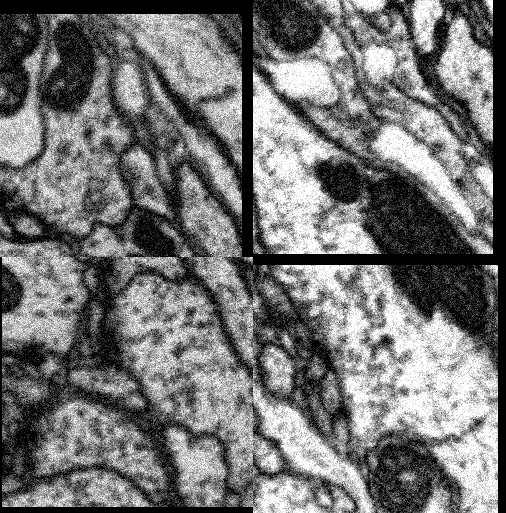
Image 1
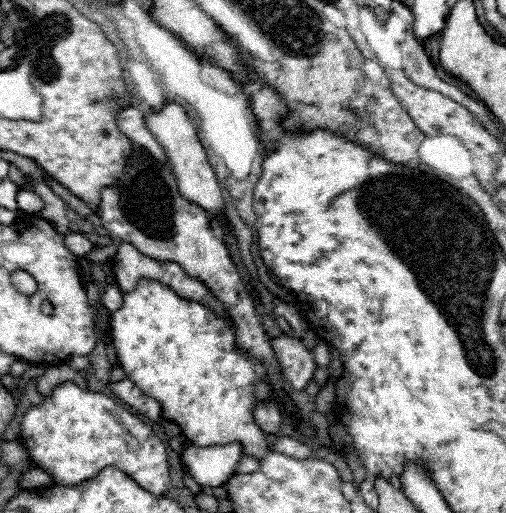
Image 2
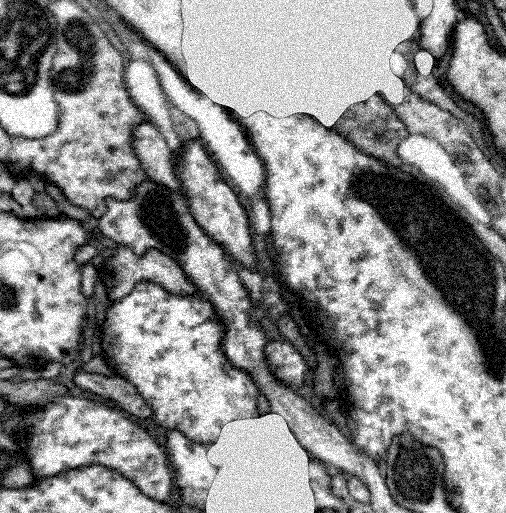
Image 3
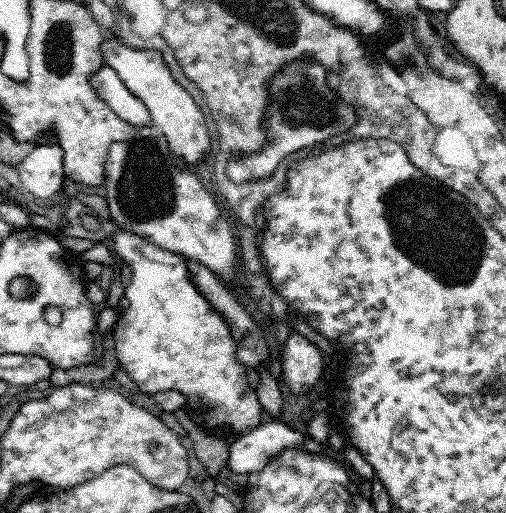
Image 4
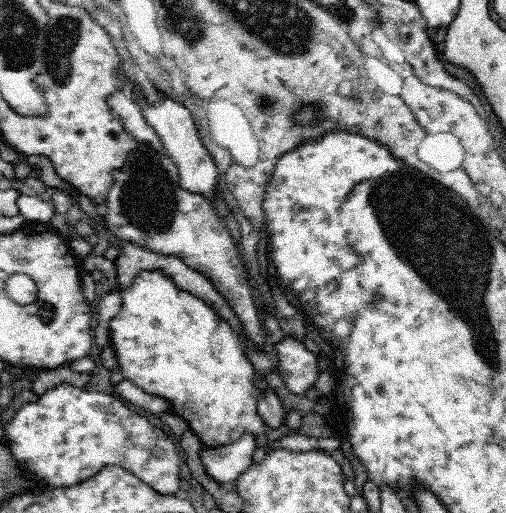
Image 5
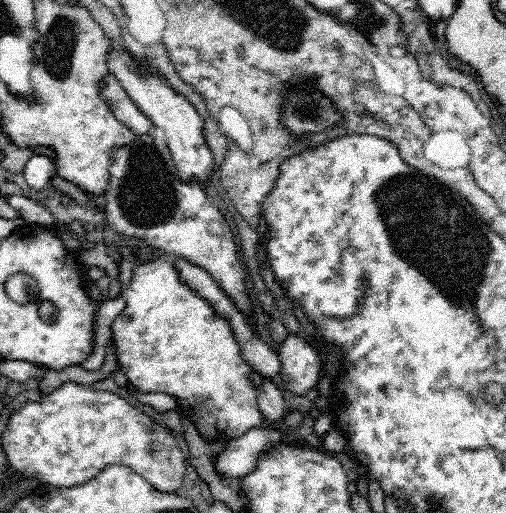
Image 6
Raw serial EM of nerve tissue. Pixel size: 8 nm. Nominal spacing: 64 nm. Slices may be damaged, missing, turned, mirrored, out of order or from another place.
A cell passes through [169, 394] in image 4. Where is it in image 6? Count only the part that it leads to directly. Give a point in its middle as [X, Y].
[162, 402]

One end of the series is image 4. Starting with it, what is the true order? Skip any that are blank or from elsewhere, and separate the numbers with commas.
4, 6, 5, 2, 3, 1

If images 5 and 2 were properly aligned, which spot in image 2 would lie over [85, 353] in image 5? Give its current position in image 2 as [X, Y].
[91, 350]

